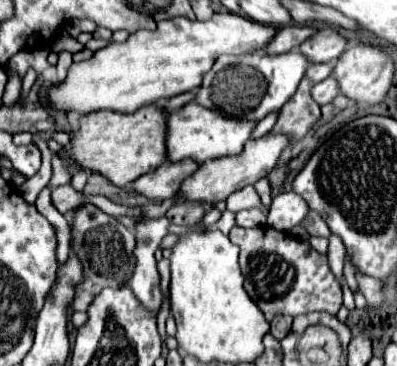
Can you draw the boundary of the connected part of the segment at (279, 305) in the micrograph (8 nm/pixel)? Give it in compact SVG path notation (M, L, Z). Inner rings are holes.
M269 226L239 228L229 232L233 244L241 248L239 264L245 276L245 290L251 300L271 322L279 314L301 316L309 312L337 314L343 304L343 292L333 272L327 266L327 256L309 246L307 240L295 238L289 232L279 232Z

